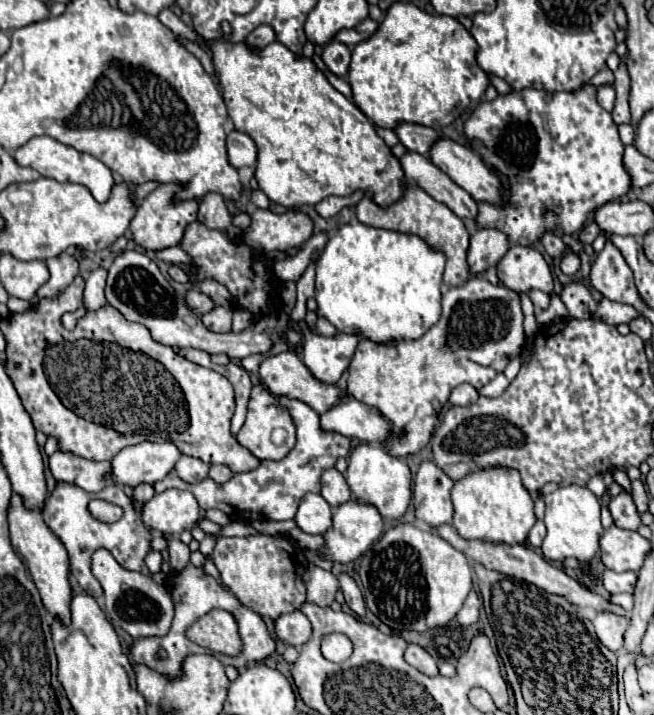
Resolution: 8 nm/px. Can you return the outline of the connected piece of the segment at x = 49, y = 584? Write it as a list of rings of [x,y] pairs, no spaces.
[[[12,494],[10,506],[8,506],[8,524],[10,524],[10,538],[14,552],[18,558],[26,564],[44,606],[50,610],[54,618],[60,618],[64,624],[68,624],[68,612],[70,612],[70,598],[72,598],[72,588],[70,588],[70,570],[68,570],[68,554],[64,550],[64,544],[44,526],[42,514],[38,510],[30,510],[24,504],[24,498],[20,494]]]

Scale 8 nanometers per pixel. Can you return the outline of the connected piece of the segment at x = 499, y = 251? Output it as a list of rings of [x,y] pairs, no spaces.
[[[476,230],[476,234],[470,238],[470,250],[468,250],[468,264],[474,274],[484,272],[488,266],[496,264],[510,248],[508,236],[502,230]]]

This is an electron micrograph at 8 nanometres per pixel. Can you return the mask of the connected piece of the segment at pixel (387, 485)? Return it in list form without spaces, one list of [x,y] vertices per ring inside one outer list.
[[[360,444],[350,452],[346,482],[356,498],[356,502],[364,502],[368,506],[376,506],[384,520],[396,520],[404,516],[410,498],[412,498],[412,474],[404,460],[392,458],[380,446]]]

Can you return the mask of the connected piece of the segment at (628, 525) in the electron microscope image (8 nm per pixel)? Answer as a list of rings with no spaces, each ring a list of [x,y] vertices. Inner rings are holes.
[[[618,494],[618,496],[612,496],[610,504],[610,514],[614,518],[614,524],[618,528],[626,528],[626,530],[638,530],[638,512],[636,512],[636,506],[632,502],[632,496],[630,494]]]

